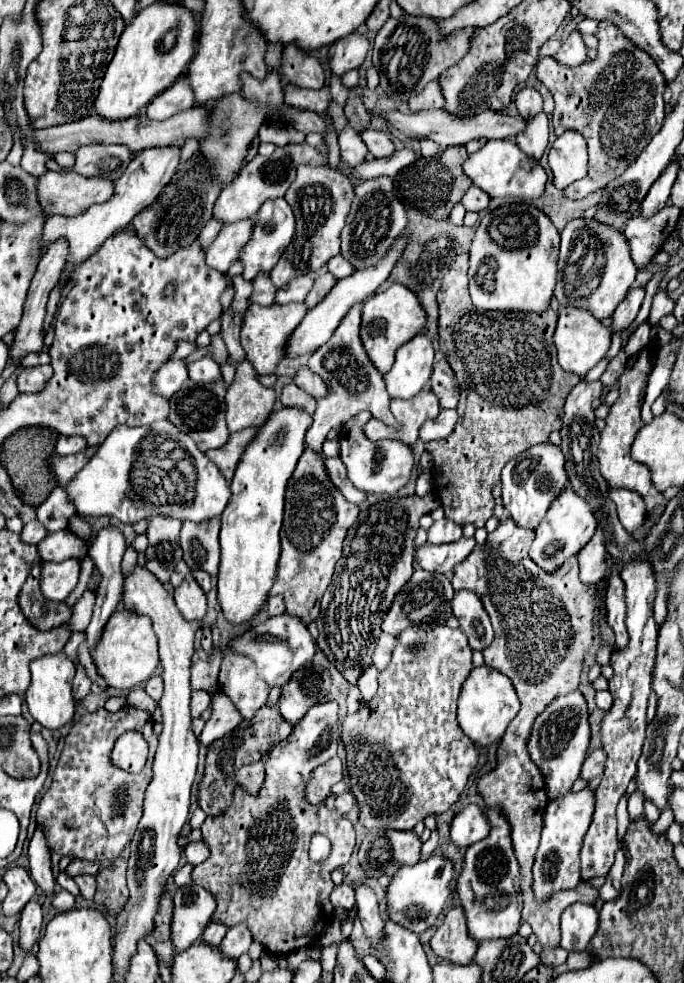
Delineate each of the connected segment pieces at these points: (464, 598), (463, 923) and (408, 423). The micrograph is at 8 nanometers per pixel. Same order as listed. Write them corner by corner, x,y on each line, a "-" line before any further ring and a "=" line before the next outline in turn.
459,590
455,592
451,606
455,618
461,624
461,630
469,638
471,650
485,650
493,642
493,628
481,598
469,590
=
455,902
453,908
445,914
441,926
431,938
433,952
445,962
469,964
475,958
479,942
467,932
467,918
461,902
=
425,388
411,400
399,400
399,398
391,400
391,412
395,416
395,424
385,424
373,418
363,428
365,436
369,440
393,438
411,446
417,442
419,428
423,426
423,422
433,420
441,412
441,406
433,390

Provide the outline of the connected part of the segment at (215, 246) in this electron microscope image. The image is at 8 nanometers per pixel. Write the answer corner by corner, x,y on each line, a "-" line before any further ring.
239,220
233,224
225,224
215,242
207,248
207,266
219,272
227,272
227,268
239,258
241,250
251,238
253,220

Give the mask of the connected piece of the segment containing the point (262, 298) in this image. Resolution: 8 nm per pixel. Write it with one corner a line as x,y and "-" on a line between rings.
263,272
257,278
253,278
251,284
253,284
253,292
251,292
249,302
247,302
249,306
253,306
253,304
259,304
259,306
275,304
275,292
277,290
269,278
269,272

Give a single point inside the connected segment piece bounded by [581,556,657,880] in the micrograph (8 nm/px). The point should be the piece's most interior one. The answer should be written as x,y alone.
623,729

